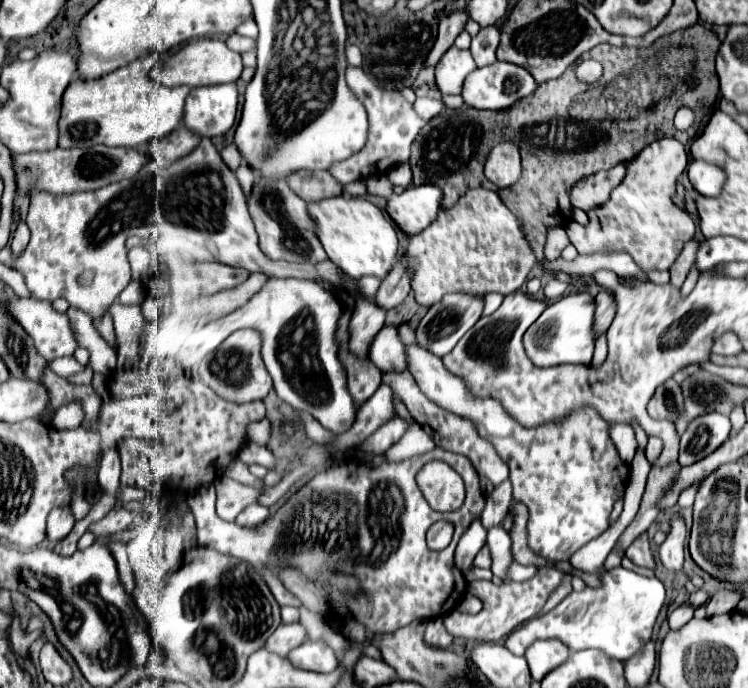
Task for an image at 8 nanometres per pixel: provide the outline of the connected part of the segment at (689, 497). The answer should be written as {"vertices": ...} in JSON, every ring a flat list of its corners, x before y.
{"vertices":[[696,482,692,488,686,488,686,490,680,494,680,500,678,500,678,506,680,506,680,508,692,508,692,504,694,504,694,494,696,494,698,484,700,484,700,482]]}

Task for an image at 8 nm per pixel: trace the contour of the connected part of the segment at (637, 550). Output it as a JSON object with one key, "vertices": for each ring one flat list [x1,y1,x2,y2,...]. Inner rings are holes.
{"vertices":[[640,534,630,548,626,550,626,556,636,564,636,566,644,566,644,568,654,568,654,556,650,552,650,542,648,542,648,534]]}

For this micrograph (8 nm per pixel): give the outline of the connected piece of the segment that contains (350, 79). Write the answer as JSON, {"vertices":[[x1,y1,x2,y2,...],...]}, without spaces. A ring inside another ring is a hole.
{"vertices":[[348,66,346,82,368,112,370,132,368,132,366,146,358,154,354,154,352,158,338,162,330,168,330,174,340,184,348,184,348,182,354,182,354,180,360,180,360,178,368,178,368,174,374,172,374,166,380,172,386,172,394,164,408,162,410,160,410,146,416,140,418,132,422,132,422,128,426,126,426,120,420,118,414,112,414,106,402,97,399,88,382,88,382,86,378,86,376,80,370,80,364,74,362,68,354,68,354,66]]}

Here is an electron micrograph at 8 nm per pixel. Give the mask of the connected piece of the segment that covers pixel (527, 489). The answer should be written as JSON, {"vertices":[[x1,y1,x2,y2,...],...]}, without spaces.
{"vertices":[[406,346,408,358,410,358,410,374,414,374,420,390,436,402,440,408,448,412,456,412,458,416,466,416,476,428,478,434,486,440,490,440,496,448,496,452,502,456,502,460,510,468,510,480,514,486,514,500,522,502,530,510,528,520,528,544,530,548,548,560,568,560,578,548,588,544,590,540,598,538,608,526,610,526,610,512,614,506,614,500,624,494,626,478,628,478,628,466,620,460,610,436,608,436,608,422,598,416,592,408,580,408,570,414,570,420,562,422,550,422,536,428,526,428,518,424,512,416,506,416,506,410,498,400,494,398,480,398,474,396,468,390,468,384,446,372,442,358,422,350,420,346]]}

